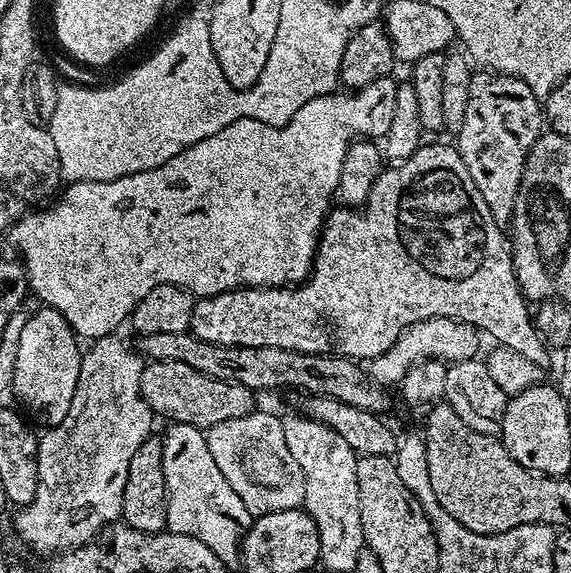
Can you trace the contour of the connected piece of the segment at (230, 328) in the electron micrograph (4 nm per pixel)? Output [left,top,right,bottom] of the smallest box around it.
[189,143,548,366]

